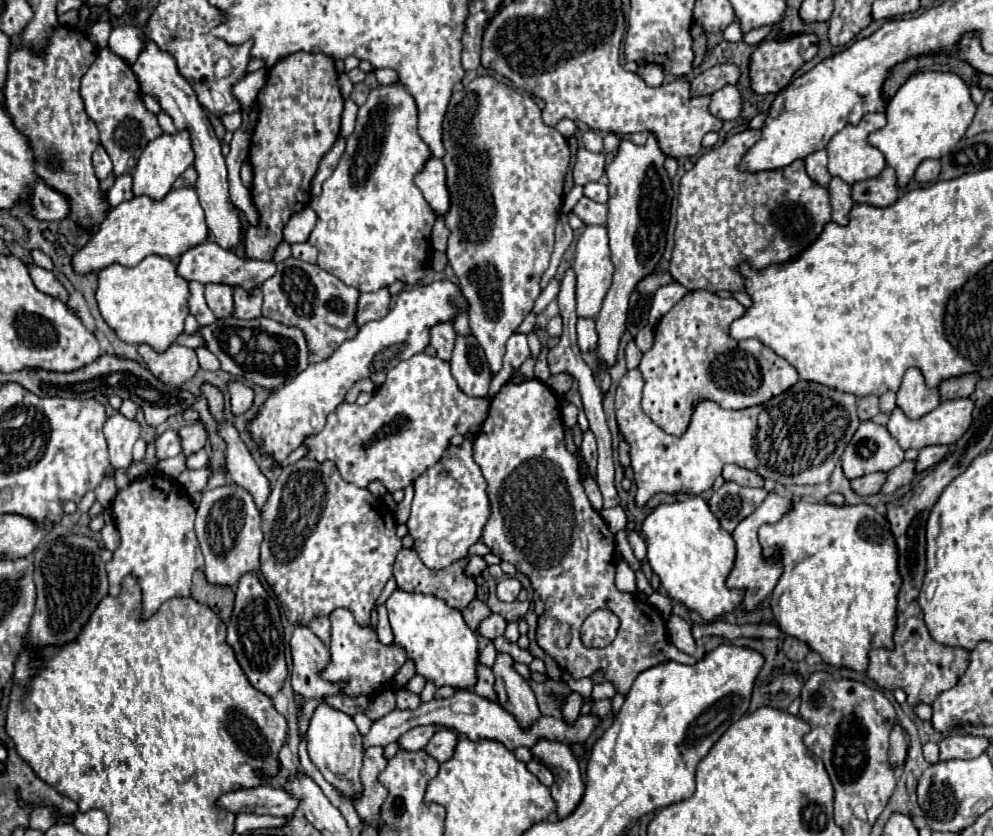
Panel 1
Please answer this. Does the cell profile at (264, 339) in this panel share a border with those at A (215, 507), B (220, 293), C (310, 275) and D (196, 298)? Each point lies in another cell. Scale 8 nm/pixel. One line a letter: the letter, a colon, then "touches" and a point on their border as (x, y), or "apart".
A: apart
B: touches (224, 316)
C: touches (294, 326)
D: touches (208, 323)

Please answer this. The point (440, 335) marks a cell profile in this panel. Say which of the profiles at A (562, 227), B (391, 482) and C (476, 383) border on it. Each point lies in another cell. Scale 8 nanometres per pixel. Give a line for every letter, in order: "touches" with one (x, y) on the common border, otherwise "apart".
A: apart
B: touches (441, 358)
C: touches (453, 347)

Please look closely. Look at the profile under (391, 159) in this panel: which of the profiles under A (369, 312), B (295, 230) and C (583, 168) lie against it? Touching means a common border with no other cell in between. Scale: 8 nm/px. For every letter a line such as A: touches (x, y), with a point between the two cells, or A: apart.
A: touches (375, 290)
B: touches (315, 222)
C: apart

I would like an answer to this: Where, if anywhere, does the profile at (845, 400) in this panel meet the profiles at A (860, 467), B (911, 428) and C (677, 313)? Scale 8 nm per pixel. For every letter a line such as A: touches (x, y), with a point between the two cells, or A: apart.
A: touches (849, 441)
B: apart
C: touches (698, 403)

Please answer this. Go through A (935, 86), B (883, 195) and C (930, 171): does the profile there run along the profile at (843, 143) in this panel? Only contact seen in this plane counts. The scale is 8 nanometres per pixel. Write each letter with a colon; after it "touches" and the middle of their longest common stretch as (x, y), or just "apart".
A: touches (874, 145)
B: touches (870, 177)
C: apart

